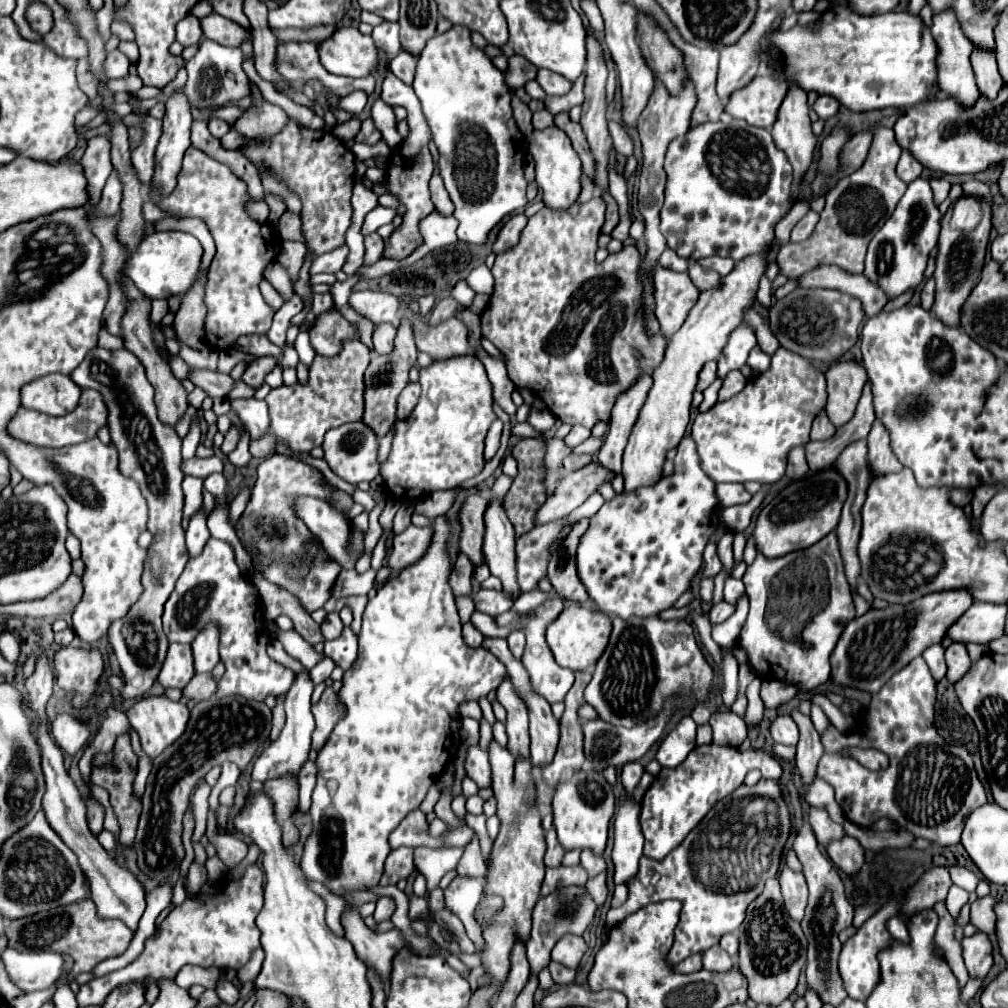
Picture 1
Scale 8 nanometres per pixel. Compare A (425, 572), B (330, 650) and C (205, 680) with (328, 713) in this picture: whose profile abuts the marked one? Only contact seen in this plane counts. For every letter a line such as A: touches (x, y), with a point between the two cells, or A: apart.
A: touches (337, 722)
B: apart
C: apart

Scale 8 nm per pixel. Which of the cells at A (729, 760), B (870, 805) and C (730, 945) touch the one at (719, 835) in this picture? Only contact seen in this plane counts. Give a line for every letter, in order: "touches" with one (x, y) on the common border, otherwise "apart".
A: touches (693, 828)
B: apart
C: touches (724, 935)

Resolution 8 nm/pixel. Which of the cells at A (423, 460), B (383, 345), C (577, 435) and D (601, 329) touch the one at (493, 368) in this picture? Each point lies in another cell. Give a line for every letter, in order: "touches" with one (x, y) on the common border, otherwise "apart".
A: touches (487, 376)
B: apart
C: apart
D: touches (507, 374)

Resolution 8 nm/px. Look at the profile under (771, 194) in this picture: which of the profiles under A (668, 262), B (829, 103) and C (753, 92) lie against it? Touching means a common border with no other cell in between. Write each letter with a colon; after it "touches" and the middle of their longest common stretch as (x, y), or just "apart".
A: touches (677, 253)
B: apart
C: touches (750, 123)

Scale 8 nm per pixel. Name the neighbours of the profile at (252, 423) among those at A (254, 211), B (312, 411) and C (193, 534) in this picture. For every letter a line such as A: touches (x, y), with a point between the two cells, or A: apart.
A: apart
B: touches (268, 421)
C: apart

